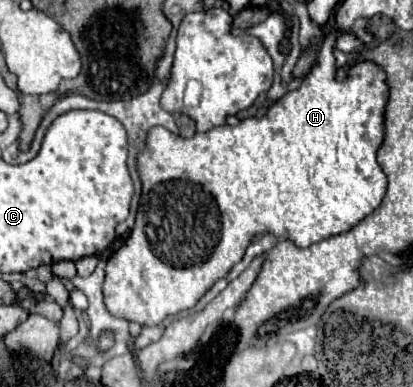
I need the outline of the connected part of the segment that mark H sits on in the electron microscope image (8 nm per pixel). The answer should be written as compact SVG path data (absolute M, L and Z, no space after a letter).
M332 29L324 43L322 43L322 51L318 57L316 67L312 69L312 73L308 73L302 81L302 85L290 93L286 93L282 99L278 99L270 111L262 117L250 117L250 119L242 119L236 127L230 125L222 125L222 127L214 127L206 133L194 133L192 137L180 137L172 131L168 131L166 127L152 127L146 133L146 141L144 141L144 151L136 157L136 165L138 165L138 177L142 181L142 197L140 197L140 207L136 213L136 223L130 231L130 237L126 239L124 247L120 247L106 263L106 279L104 279L104 303L108 307L108 311L116 317L124 317L126 321L136 321L138 325L158 325L162 323L168 315L176 315L180 311L192 309L200 297L218 281L222 279L242 257L246 247L250 245L252 237L258 233L272 233L276 237L282 239L290 239L292 243L296 243L298 247L310 247L312 243L318 243L330 235L338 235L344 231L350 231L354 225L358 225L366 215L370 215L380 203L382 197L386 195L386 175L382 171L382 167L376 161L376 153L382 145L384 139L384 109L388 103L388 85L386 85L386 73L382 73L380 65L374 65L372 61L360 61L354 63L348 69L346 79L340 83L334 79L336 67L334 67L334 43L336 39L342 35L344 31L340 29Z

